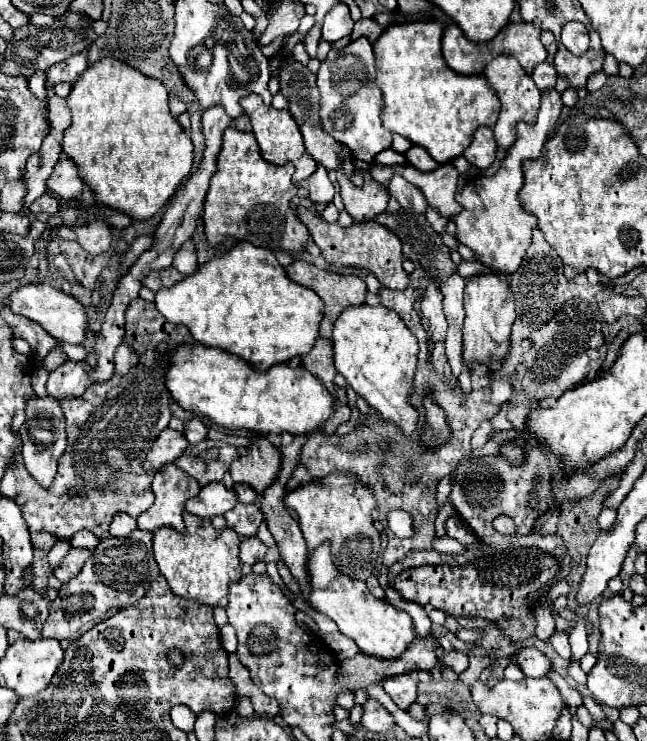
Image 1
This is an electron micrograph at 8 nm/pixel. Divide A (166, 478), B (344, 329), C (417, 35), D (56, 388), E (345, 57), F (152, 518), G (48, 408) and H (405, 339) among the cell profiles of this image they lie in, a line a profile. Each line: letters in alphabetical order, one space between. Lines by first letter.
A F
B H
C
D
E
G

